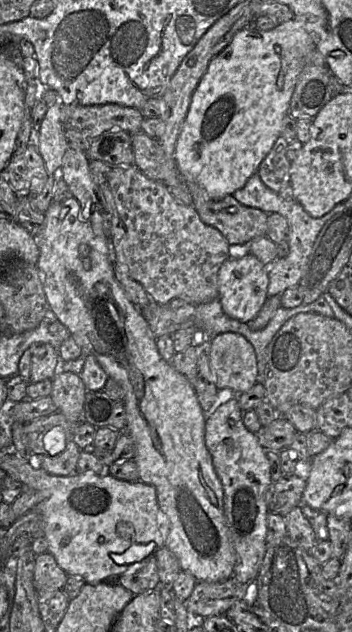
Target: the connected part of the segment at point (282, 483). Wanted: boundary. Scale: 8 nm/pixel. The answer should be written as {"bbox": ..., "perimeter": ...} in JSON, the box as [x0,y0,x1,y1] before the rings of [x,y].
{"bbox":[266,473,306,516],"perimeter":[[[283,473],[277,482],[272,482],[266,493],[266,505],[270,512],[285,516],[294,507],[301,506],[306,480],[295,473]]]}

